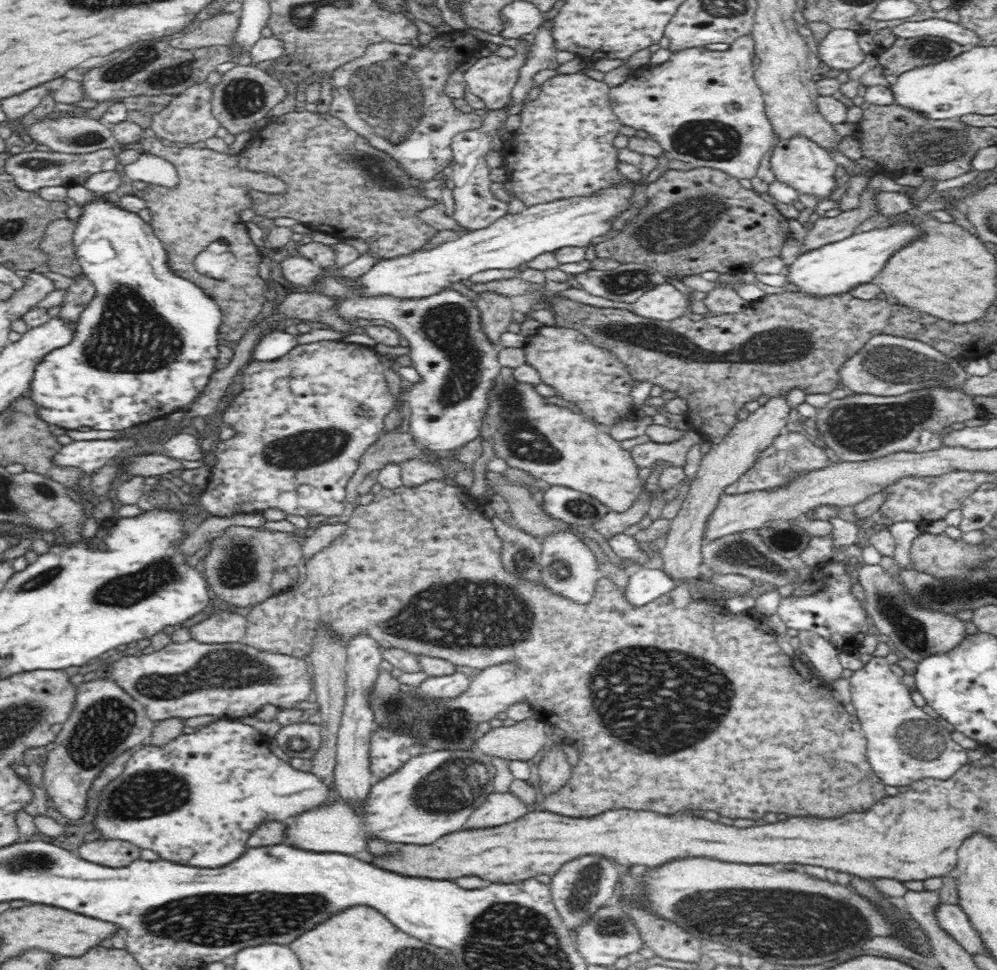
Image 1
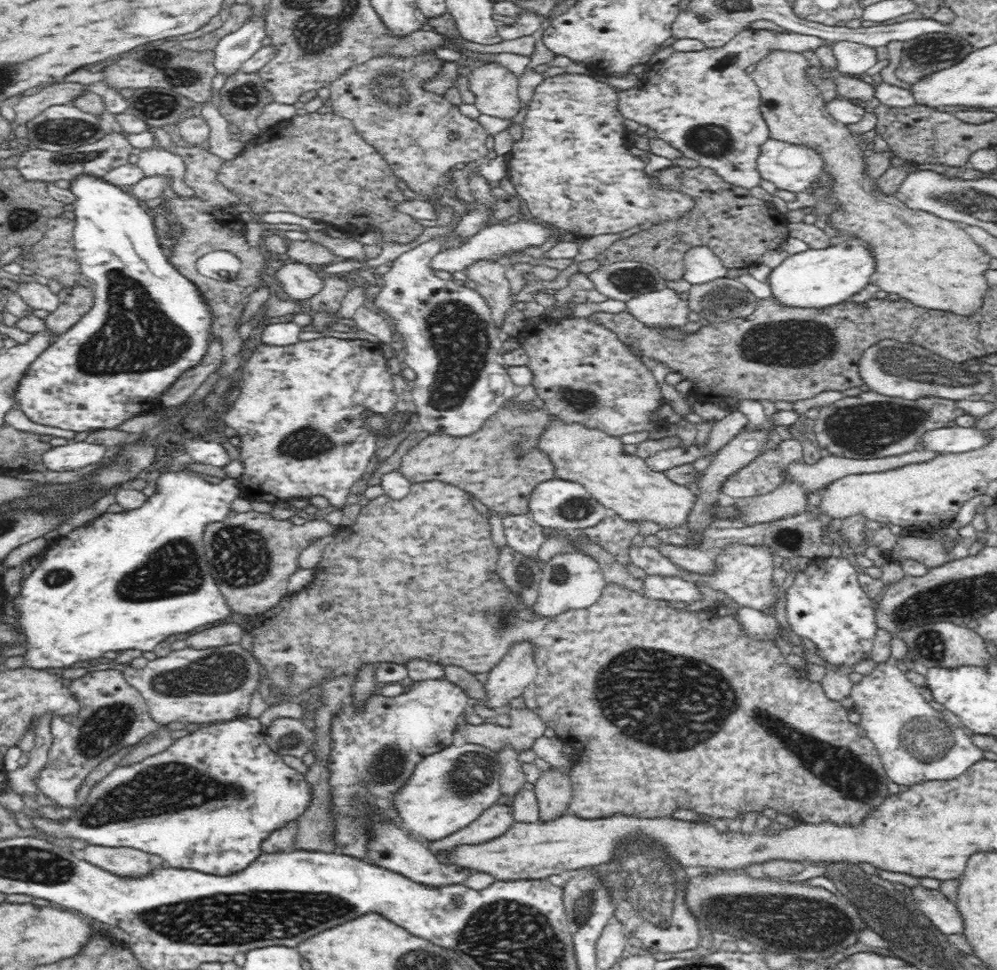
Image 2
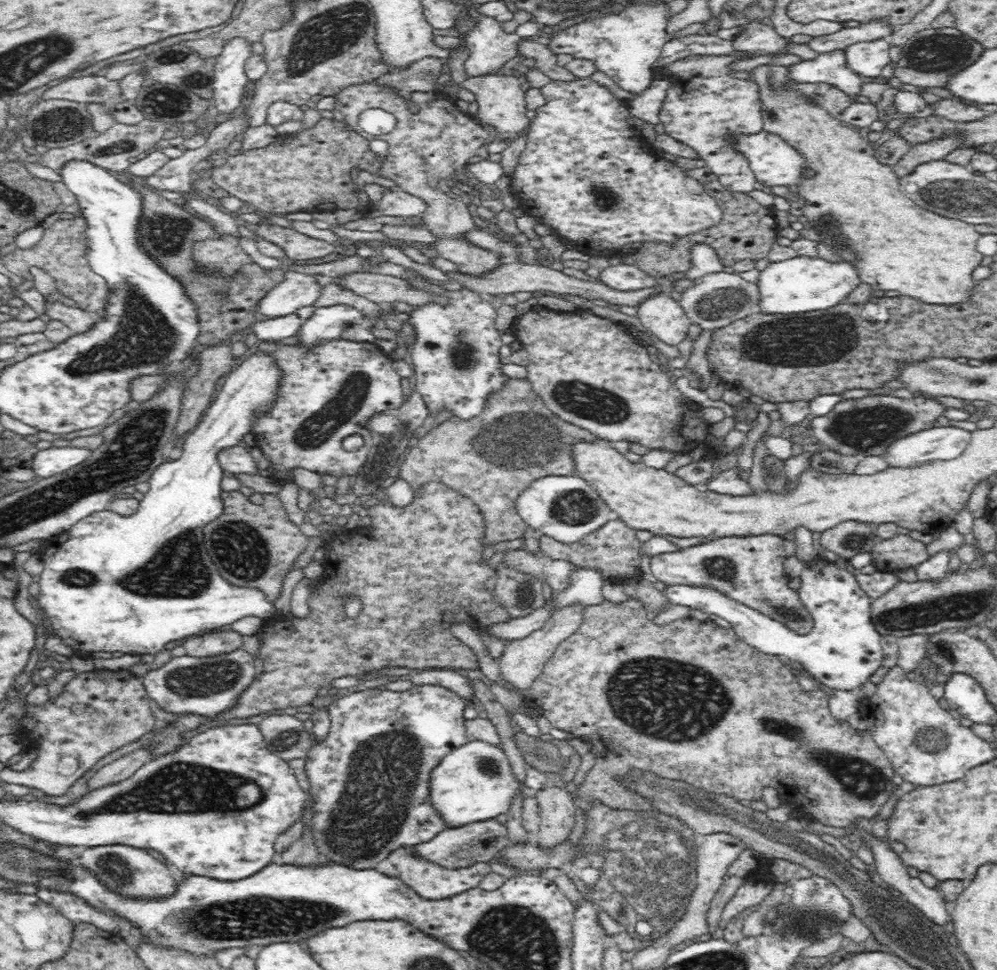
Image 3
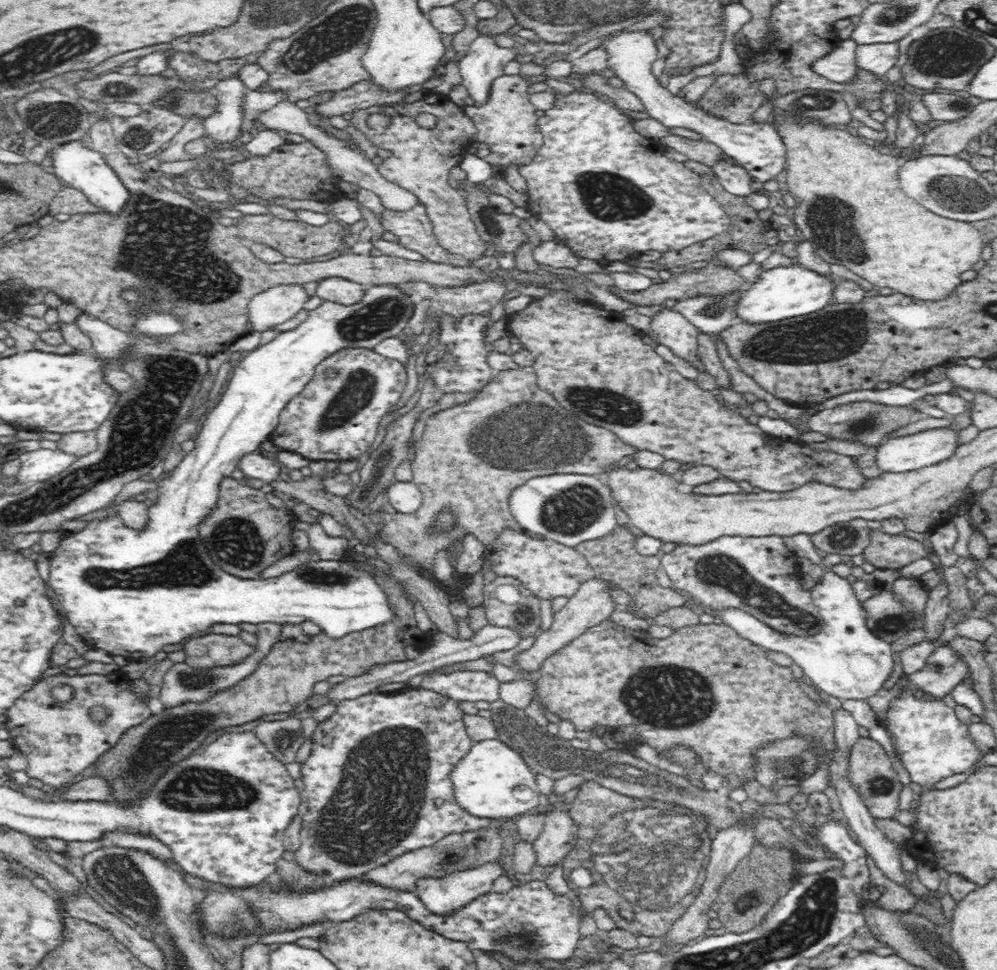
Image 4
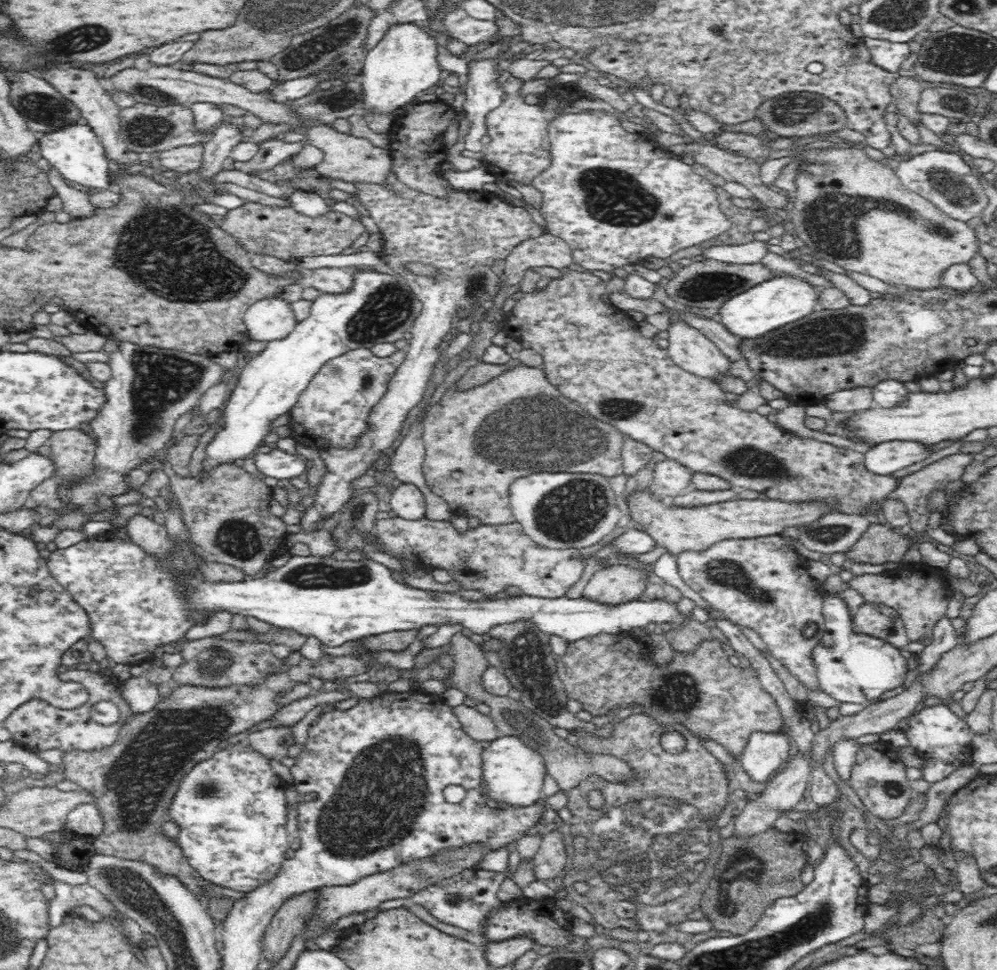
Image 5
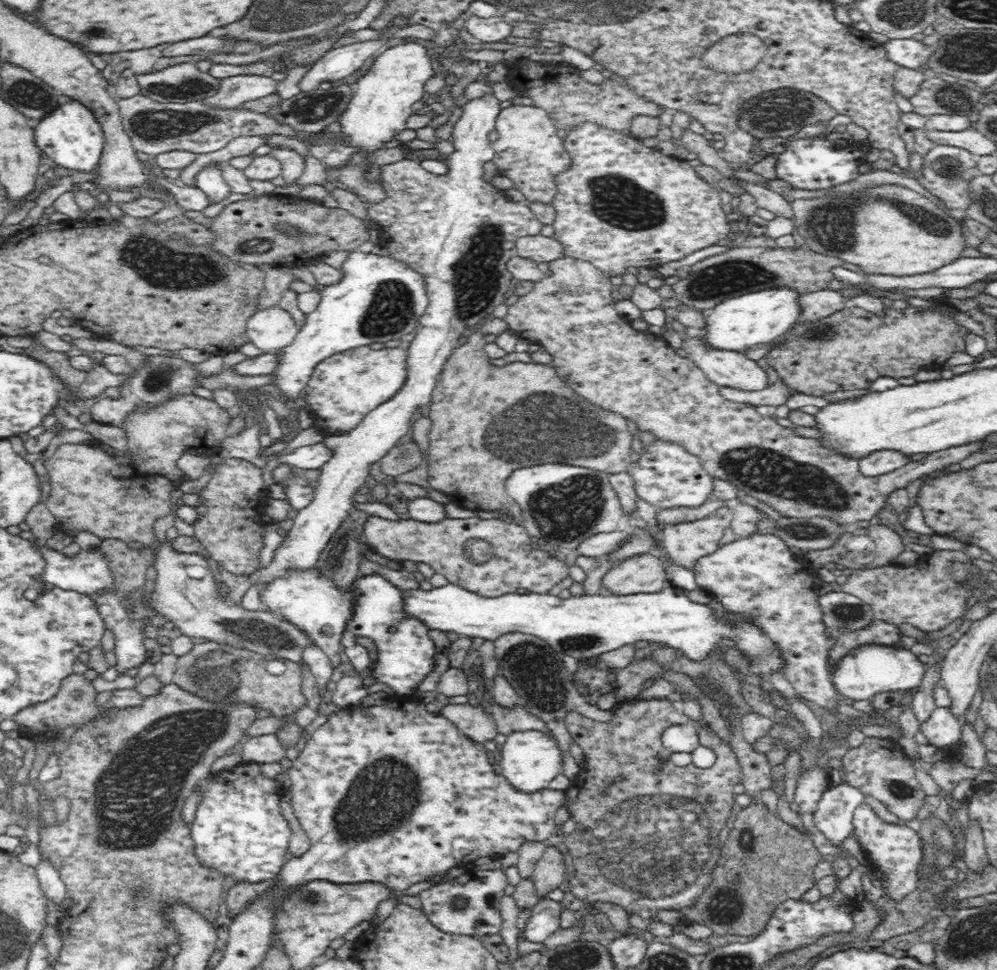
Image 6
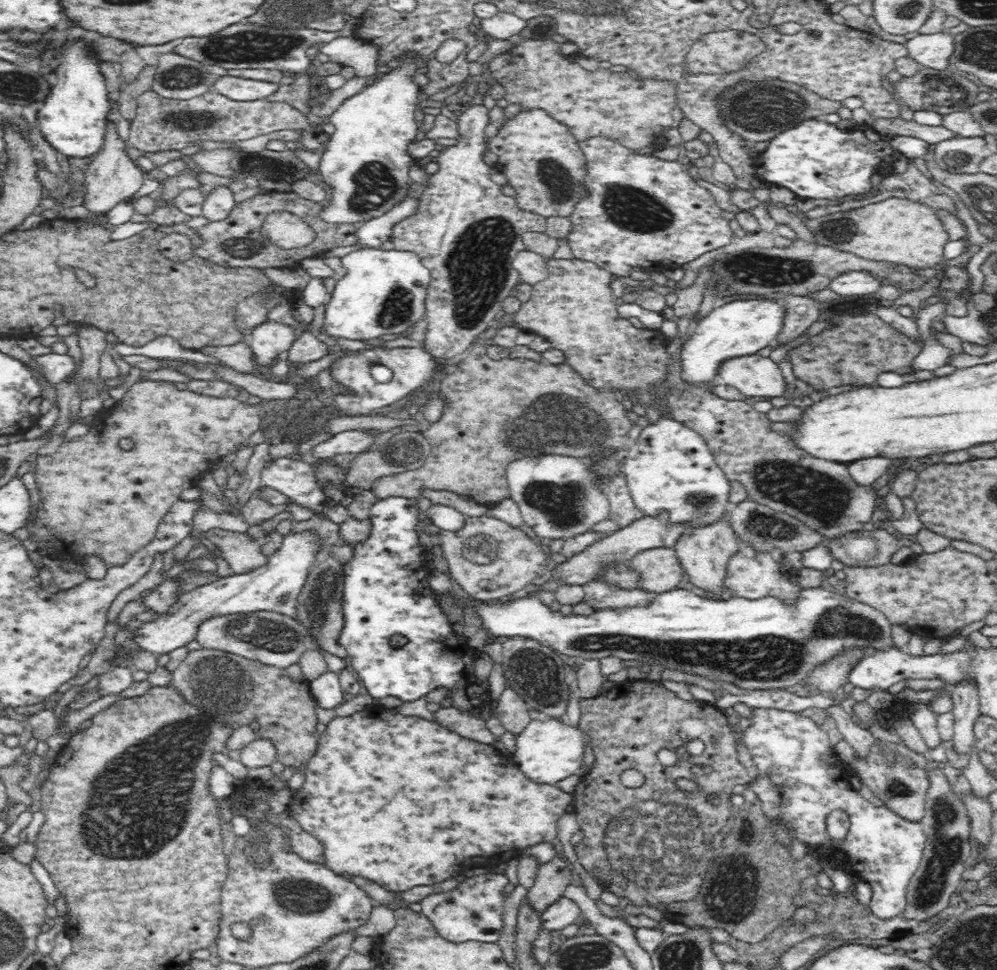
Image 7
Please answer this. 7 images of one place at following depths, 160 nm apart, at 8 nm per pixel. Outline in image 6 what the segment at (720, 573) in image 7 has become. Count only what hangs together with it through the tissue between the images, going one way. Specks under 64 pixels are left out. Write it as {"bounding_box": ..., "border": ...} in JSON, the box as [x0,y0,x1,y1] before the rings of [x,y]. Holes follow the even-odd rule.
{"bounding_box":[661,502,762,571],"border":[[[737,502],[735,506],[719,508],[710,516],[694,521],[684,521],[678,526],[666,526],[661,540],[669,558],[678,565],[693,571],[694,564],[700,557],[708,556],[717,551],[721,545],[730,543],[741,537],[752,536],[757,532],[758,520],[762,519],[762,512],[747,503]]]}

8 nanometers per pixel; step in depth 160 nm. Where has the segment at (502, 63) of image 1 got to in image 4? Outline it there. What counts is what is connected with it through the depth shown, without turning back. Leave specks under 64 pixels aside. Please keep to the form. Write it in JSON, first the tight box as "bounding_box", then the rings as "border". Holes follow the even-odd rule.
{"bounding_box":[462,75,543,170],"border":[[[502,75],[491,82],[489,100],[481,107],[463,106],[462,109],[470,117],[476,134],[474,139],[488,144],[490,155],[485,158],[492,167],[506,170],[510,165],[520,168],[523,164],[534,160],[538,149],[542,148],[543,135],[539,130],[538,115],[540,112],[530,103],[529,83],[520,75]]]}

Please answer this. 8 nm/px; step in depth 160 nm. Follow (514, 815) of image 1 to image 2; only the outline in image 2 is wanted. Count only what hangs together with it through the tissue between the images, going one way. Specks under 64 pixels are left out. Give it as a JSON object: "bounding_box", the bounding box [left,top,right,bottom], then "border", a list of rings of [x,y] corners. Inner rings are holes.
{"bounding_box":[424,799,516,857],"border":[[[506,799],[487,808],[472,824],[438,841],[424,842],[428,850],[438,857],[450,856],[458,846],[486,844],[504,836],[516,823]]]}

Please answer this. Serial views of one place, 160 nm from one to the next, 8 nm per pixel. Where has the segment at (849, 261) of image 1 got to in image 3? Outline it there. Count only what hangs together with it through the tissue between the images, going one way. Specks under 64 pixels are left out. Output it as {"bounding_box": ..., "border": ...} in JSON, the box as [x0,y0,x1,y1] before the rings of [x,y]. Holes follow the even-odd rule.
{"bounding_box":[755,256,861,315],"border":[[[796,256],[770,263],[757,280],[760,298],[755,311],[778,315],[790,312],[812,312],[832,308],[844,302],[846,295],[861,283],[853,262],[832,263],[820,257]]]}

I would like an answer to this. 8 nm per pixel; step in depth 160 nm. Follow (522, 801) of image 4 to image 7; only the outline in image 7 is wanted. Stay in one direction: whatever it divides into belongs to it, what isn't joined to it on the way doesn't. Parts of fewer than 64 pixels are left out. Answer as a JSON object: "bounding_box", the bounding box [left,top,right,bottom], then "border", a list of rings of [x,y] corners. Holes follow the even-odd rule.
{"bounding_box":[511,716,590,784],"border":[[[546,716],[542,719],[532,719],[528,726],[516,738],[516,752],[511,758],[516,760],[518,770],[534,783],[552,784],[564,780],[567,776],[576,775],[582,768],[585,752],[590,746],[589,734],[570,725],[565,717],[554,718]]]}

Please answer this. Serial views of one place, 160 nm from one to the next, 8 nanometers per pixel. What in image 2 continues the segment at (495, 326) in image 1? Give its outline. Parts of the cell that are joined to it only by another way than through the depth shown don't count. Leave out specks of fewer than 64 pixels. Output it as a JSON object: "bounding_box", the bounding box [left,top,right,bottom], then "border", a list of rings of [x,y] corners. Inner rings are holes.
{"bounding_box":[466,260,516,327],"border":[[[478,260],[466,268],[466,278],[476,283],[478,291],[491,308],[491,318],[498,327],[504,322],[504,313],[514,308],[516,300],[510,293],[510,283],[505,277],[509,266],[494,264],[492,260]]]}

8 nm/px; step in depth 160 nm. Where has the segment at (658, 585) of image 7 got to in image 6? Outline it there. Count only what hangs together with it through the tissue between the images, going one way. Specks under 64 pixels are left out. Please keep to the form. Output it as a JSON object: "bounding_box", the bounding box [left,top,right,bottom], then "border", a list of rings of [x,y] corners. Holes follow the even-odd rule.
{"bounding_box":[602,553,670,595],"border":[[[650,553],[634,555],[614,565],[602,581],[611,594],[628,595],[660,592],[670,582],[664,562]]]}

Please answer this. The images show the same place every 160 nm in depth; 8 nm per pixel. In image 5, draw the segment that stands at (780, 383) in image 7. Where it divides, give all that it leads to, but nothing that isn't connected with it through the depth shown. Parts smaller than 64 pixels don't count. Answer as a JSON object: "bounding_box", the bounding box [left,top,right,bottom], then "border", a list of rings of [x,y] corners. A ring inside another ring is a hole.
{"bounding_box":[667,321,732,383],"border":[[[682,321],[671,323],[668,328],[668,342],[670,346],[667,350],[672,361],[683,371],[717,383],[729,377],[727,371],[731,368],[732,361],[724,355],[724,350],[718,349],[697,328]]]}

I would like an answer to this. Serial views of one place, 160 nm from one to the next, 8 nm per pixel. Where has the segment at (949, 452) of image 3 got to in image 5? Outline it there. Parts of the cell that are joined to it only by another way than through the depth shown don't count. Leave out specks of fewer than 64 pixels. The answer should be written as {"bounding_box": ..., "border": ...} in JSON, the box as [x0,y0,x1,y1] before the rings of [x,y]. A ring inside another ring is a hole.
{"bounding_box":[865,440,930,475],"border":[[[894,440],[878,444],[865,452],[865,465],[868,471],[877,475],[891,475],[906,466],[912,466],[930,456],[930,448],[918,446],[916,442]]]}

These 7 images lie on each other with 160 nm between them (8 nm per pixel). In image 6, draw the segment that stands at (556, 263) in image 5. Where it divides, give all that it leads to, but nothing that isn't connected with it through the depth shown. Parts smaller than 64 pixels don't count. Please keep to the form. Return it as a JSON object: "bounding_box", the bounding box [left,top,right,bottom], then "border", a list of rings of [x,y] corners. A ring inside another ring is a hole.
{"bounding_box":[516,235,565,262],"border":[[[540,235],[523,236],[516,240],[516,250],[522,258],[536,262],[552,262],[565,256],[562,244],[554,237]]]}

